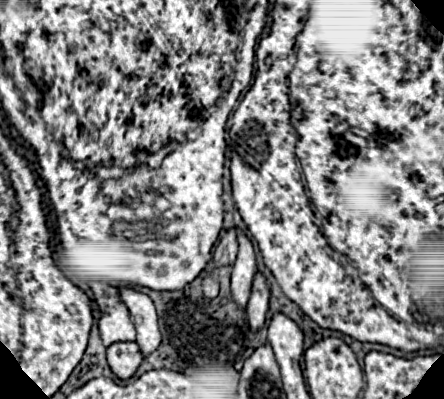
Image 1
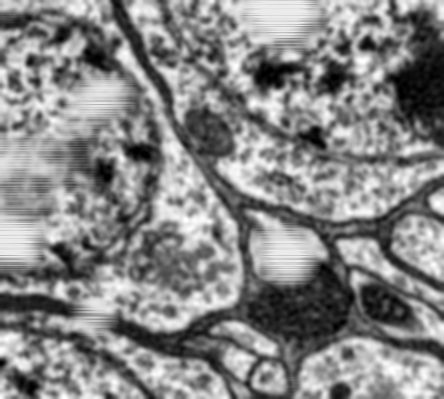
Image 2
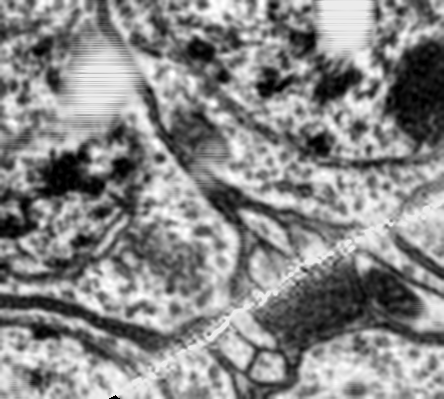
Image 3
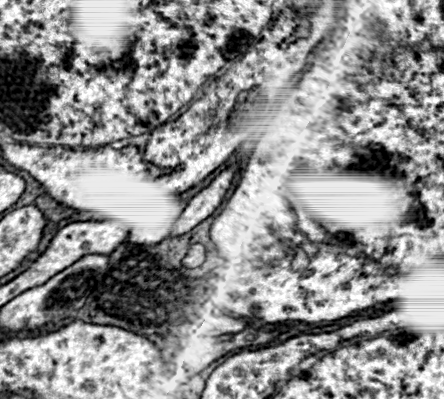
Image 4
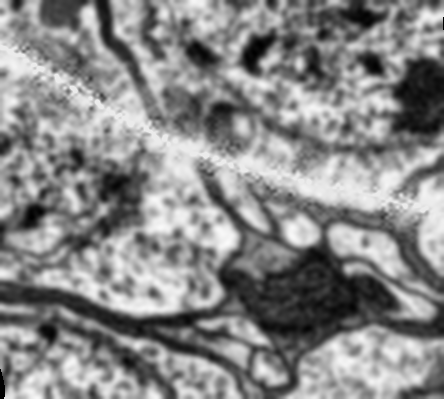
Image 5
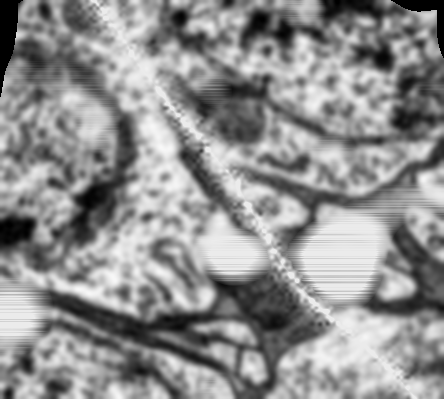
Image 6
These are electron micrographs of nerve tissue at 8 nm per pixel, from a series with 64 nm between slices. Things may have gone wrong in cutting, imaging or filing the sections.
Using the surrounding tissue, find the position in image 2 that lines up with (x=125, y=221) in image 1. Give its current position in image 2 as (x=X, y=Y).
(x=163, y=279)

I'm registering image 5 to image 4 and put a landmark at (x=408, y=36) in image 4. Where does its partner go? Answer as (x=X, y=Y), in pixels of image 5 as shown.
(x=27, y=19)

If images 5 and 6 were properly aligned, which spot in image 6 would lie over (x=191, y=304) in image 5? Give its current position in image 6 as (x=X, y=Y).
(x=190, y=310)

